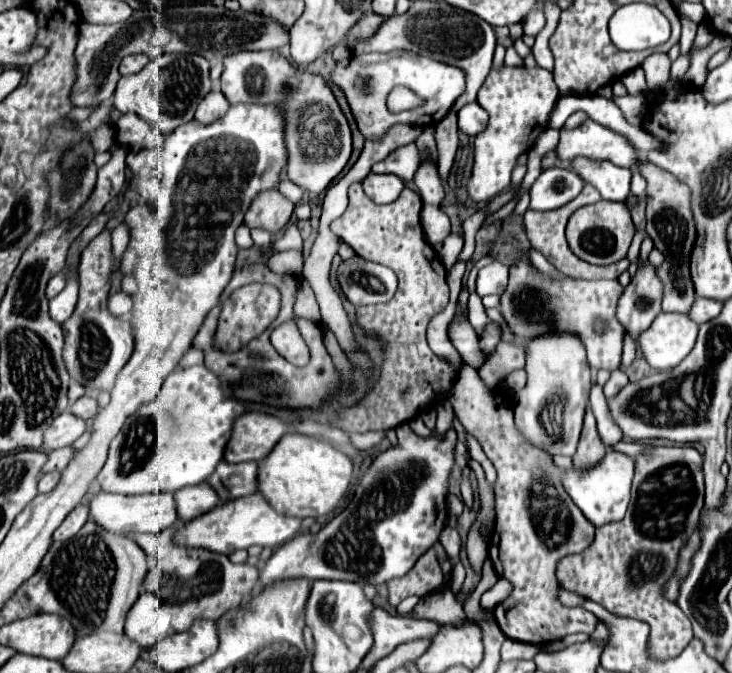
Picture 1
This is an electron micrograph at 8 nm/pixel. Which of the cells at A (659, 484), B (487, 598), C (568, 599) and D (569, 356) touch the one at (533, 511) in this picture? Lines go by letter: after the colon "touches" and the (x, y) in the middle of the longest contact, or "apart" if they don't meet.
A: touches (571, 554)
B: touches (508, 595)
C: touches (563, 604)
D: touches (522, 433)

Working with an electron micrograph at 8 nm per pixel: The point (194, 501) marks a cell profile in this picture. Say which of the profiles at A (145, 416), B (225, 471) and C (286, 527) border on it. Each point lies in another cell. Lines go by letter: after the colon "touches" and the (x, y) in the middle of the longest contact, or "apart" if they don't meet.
A: touches (189, 485)
B: touches (215, 490)
C: touches (204, 513)

